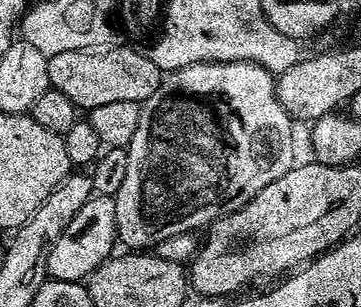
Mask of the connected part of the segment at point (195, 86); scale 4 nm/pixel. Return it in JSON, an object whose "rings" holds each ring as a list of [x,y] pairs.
{"rings":[[[197,63],[182,67],[179,71],[171,71],[163,78],[156,93],[152,93],[152,97],[148,97],[145,103],[141,104],[141,108],[140,126],[136,128],[136,134],[132,136],[132,141],[126,148],[128,170],[124,176],[124,185],[120,185],[120,189],[113,195],[116,205],[117,242],[121,246],[122,243],[126,246],[123,248],[154,249],[157,248],[160,241],[168,241],[168,237],[176,237],[176,233],[197,232],[198,227],[209,228],[215,219],[220,219],[240,209],[245,203],[252,201],[252,197],[256,197],[256,193],[260,193],[264,185],[272,185],[276,177],[284,177],[284,173],[288,173],[296,166],[296,158],[294,159],[295,124],[290,114],[284,109],[284,105],[280,105],[275,76],[255,63]]]}

